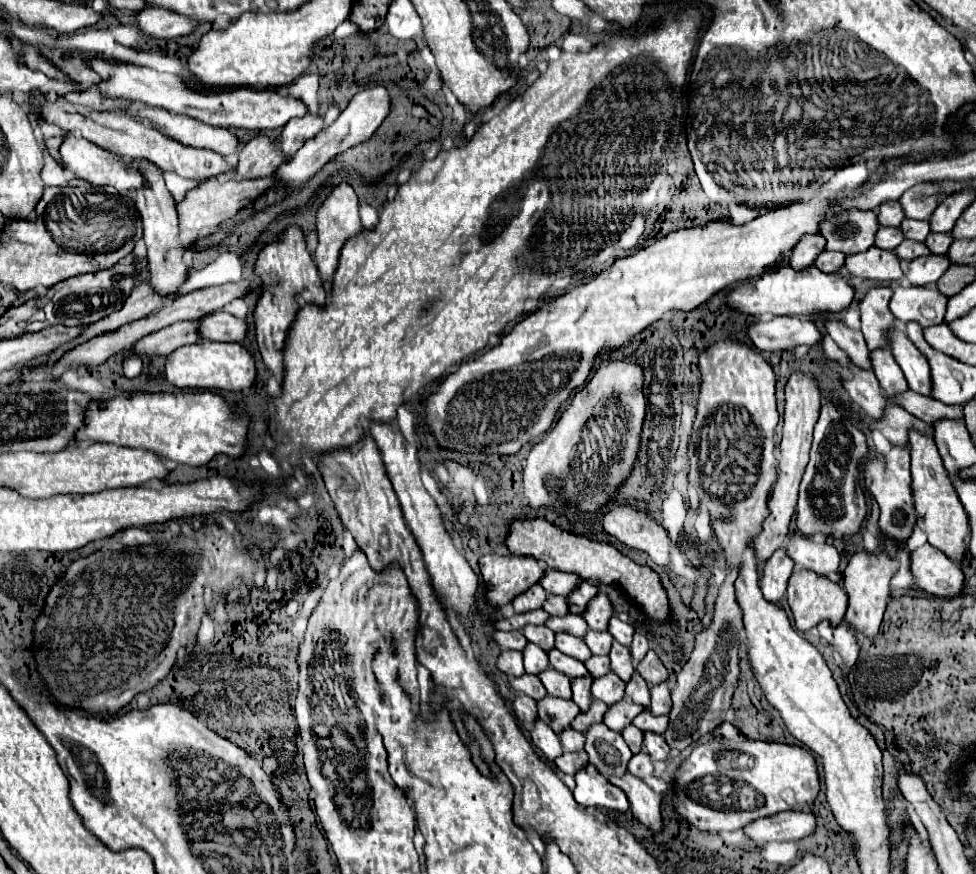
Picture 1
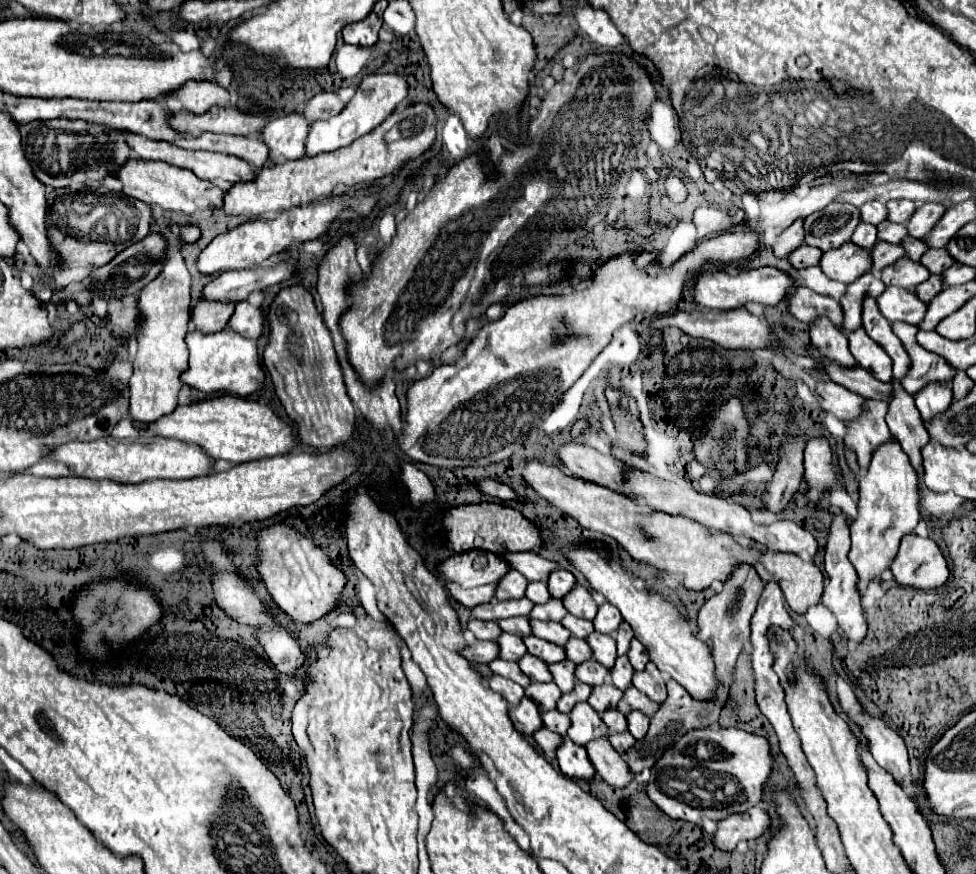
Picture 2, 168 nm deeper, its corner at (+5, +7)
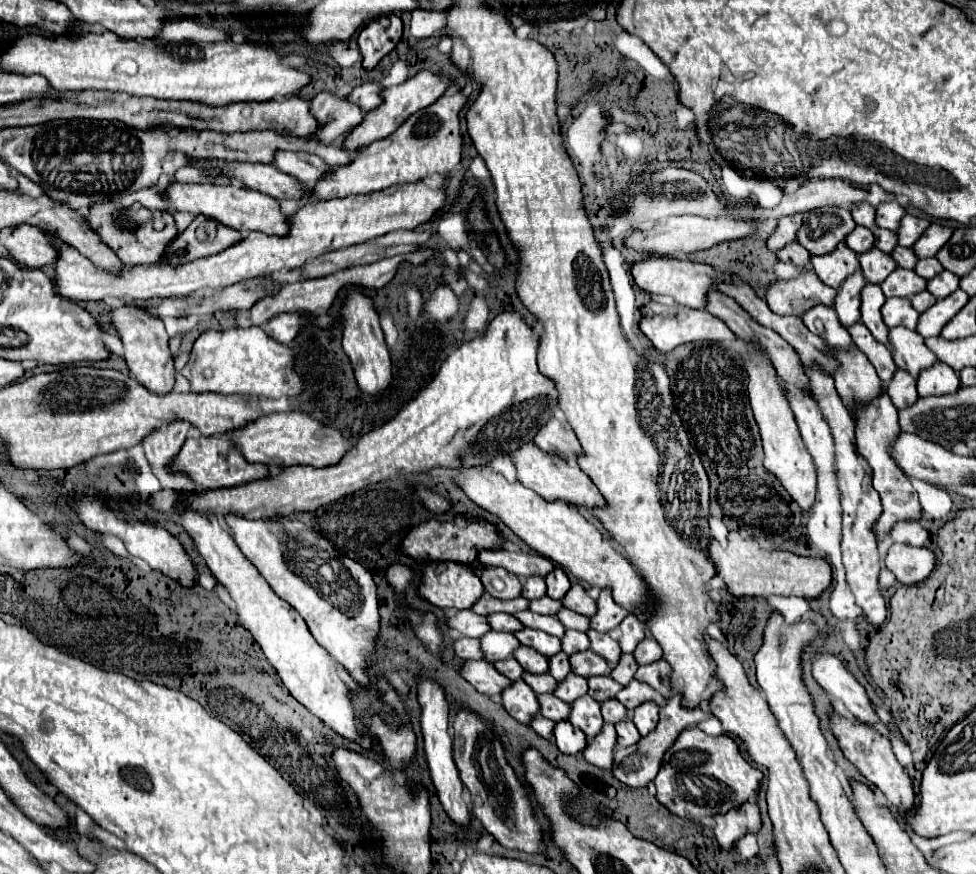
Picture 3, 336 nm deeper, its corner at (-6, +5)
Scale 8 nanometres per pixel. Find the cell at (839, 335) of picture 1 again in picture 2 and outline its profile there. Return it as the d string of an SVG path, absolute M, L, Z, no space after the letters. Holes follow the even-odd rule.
M797 287L789 295L789 309L803 323L813 323L819 317L827 317L835 327L841 329L843 315L839 301L819 295L807 287Z

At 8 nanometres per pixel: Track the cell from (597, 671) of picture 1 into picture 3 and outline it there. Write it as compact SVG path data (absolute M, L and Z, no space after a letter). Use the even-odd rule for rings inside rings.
M566 631L562 637L562 651L566 655L578 653L578 651L586 651L588 649L588 637L582 631Z

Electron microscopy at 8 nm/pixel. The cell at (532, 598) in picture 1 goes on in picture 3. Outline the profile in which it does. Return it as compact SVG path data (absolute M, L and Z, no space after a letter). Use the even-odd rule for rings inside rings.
M474 561L472 567L476 567L476 575L480 575L480 581L484 583L484 593L498 599L516 599L520 595L522 583L510 571L504 571L502 567L488 567L478 561Z

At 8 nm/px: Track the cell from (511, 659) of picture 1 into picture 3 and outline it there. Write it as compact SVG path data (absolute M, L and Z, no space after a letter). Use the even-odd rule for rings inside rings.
M462 637L462 639L454 641L452 649L460 659L482 659L482 651L480 651L480 641L478 639Z

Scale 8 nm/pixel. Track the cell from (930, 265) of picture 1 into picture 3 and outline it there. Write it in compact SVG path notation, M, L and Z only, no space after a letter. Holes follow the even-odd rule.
M896 269L886 281L880 283L886 297L914 297L916 293L926 289L926 281L918 277L912 269Z

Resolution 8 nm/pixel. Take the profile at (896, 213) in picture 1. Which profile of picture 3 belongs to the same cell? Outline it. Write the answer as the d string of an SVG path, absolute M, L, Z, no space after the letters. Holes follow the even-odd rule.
M866 201L852 205L850 213L852 213L852 219L856 221L856 225L864 225L864 227L868 227L868 229L872 229L872 227L874 227L876 209L874 209L872 205L868 205Z

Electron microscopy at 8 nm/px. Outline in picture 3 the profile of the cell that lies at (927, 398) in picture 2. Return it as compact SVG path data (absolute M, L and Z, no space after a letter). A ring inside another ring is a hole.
M936 361L932 367L924 369L918 375L918 395L920 397L928 397L928 395L948 395L954 393L960 387L960 379L958 373L952 371L952 367L948 367L946 363Z

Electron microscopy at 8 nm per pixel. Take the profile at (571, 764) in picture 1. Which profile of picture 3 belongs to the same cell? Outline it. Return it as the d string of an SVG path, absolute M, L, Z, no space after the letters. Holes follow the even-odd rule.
M538 713L538 715L534 715L534 719L532 719L530 727L532 727L538 735L542 735L542 737L546 737L546 739L552 739L552 729L554 729L554 723L552 723L550 719L544 719L540 713Z

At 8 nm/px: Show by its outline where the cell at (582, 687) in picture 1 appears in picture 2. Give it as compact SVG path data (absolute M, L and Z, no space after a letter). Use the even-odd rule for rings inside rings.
M565 659L561 663L555 663L555 665L549 665L549 671L557 683L557 687L563 691L563 693L571 693L573 691L573 685L575 685L575 663Z

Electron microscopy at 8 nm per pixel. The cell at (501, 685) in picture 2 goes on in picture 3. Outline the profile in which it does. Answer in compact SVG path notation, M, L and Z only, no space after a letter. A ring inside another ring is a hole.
M474 659L474 661L464 661L460 675L480 693L486 695L500 695L502 689L506 689L510 685L510 681L500 675L492 663L484 661L484 659Z

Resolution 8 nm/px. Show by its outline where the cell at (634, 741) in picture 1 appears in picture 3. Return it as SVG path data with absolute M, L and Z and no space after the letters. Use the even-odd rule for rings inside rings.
M606 699L600 707L602 707L602 717L608 723L618 723L618 721L628 719L626 707L620 701L616 701L616 699Z

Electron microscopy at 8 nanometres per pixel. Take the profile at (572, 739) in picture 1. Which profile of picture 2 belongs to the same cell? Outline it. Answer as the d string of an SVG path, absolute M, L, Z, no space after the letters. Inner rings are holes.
M553 709L553 711L541 713L541 719L543 719L543 725L545 725L549 731L555 731L555 733L559 733L559 735L565 737L565 733L567 733L567 729L569 729L569 717L567 717L567 715L563 715L563 713L559 713L557 709Z

